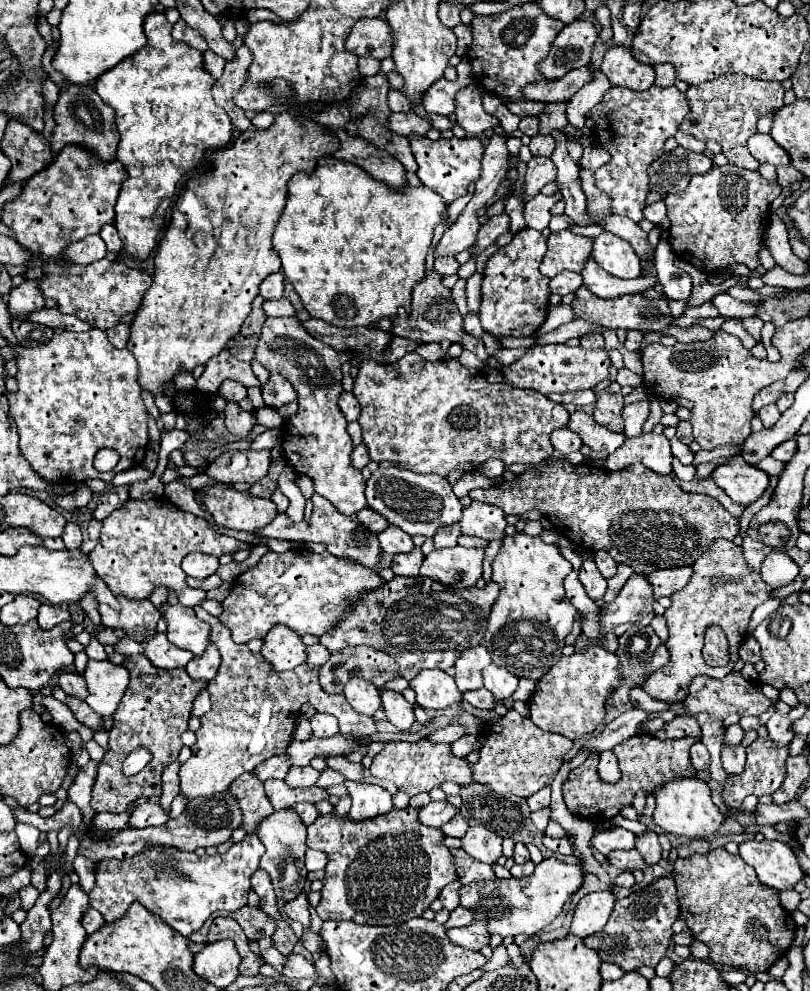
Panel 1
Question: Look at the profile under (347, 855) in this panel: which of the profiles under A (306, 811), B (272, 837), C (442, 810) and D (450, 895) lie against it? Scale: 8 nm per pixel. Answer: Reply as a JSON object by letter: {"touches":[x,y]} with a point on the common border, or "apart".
{"A":{"touches":[314,820]},"B":{"touches":[306,836]},"C":{"touches":[426,824]},"D":{"touches":[445,886]}}

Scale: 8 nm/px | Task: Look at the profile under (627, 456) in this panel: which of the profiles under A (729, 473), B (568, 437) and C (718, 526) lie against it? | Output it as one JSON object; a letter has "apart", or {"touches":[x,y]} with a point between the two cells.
{"A":"apart","B":"apart","C":{"touches":[641,464]}}

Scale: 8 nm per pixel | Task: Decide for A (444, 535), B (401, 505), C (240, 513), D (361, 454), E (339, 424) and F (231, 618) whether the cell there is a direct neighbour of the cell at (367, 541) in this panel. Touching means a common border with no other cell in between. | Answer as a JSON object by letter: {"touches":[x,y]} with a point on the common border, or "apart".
{"A":"apart","B":"apart","C":{"touches":[265,524]},"D":"apart","E":{"touches":[333,506]},"F":{"touches":[350,559]}}

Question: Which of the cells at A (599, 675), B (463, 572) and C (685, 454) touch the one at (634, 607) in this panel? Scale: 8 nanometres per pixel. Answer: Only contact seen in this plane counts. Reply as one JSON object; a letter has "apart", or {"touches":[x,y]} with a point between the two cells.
{"A":{"touches":[603,634]},"B":"apart","C":"apart"}

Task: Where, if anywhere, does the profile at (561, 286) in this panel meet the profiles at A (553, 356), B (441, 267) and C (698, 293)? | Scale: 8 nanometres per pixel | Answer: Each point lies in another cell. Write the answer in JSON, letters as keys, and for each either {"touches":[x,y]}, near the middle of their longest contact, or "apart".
{"A":"apart","B":"apart","C":"apart"}

